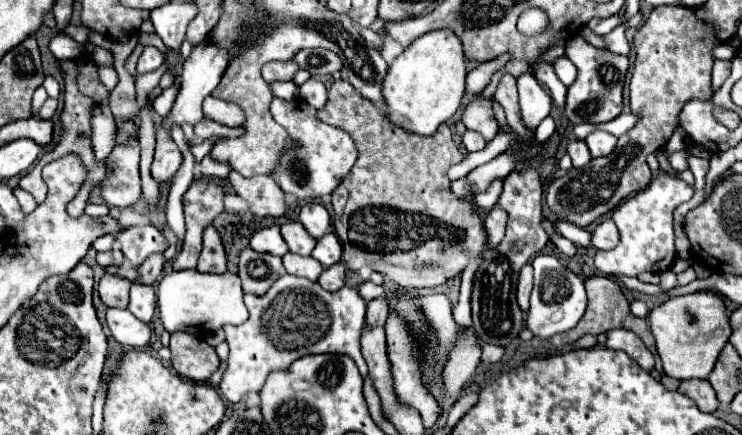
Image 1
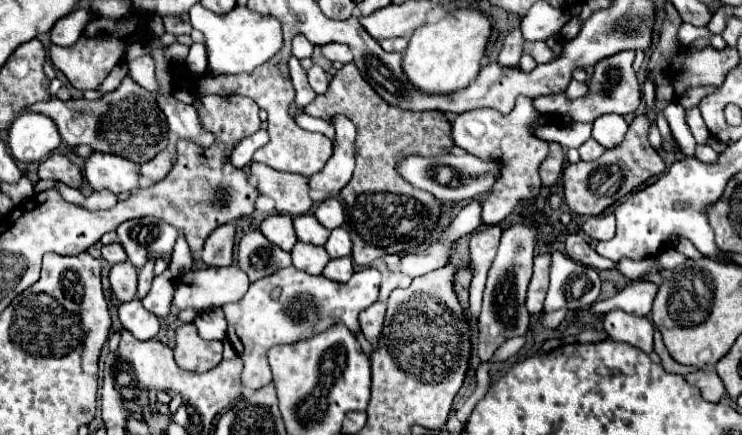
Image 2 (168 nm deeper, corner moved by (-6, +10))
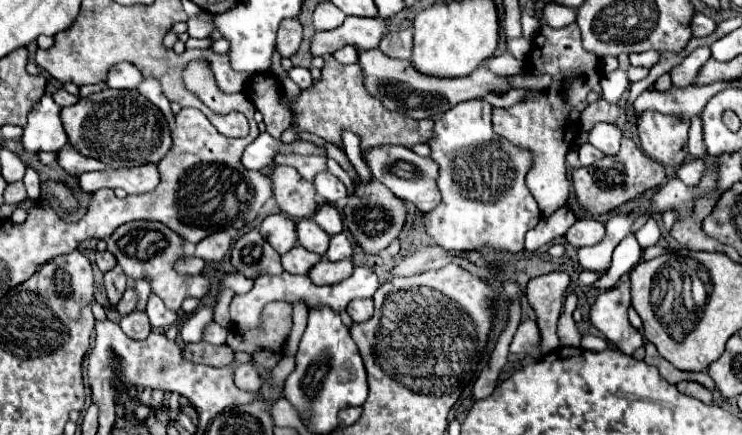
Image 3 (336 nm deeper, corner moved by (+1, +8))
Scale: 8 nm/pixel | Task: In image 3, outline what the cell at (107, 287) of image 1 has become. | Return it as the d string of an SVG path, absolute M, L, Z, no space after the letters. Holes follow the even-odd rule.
M113 268L113 270L105 272L105 290L107 290L107 298L113 306L121 300L125 288L127 288L127 276L123 270Z

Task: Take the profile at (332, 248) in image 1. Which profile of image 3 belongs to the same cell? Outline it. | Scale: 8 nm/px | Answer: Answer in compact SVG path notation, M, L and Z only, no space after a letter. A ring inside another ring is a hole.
M335 234L331 236L331 242L329 242L329 248L327 248L327 254L325 258L327 260L345 260L345 258L351 258L351 242L347 238L347 234Z

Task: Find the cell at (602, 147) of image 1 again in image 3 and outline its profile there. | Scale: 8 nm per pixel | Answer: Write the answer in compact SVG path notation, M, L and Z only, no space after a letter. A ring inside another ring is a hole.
M599 122L589 132L589 144L599 148L603 154L617 154L619 140L621 140L621 130L609 122Z

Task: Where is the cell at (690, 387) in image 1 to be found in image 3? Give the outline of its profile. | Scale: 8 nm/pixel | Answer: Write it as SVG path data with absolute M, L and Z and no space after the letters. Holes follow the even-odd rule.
M679 382L677 384L677 388L681 390L681 392L685 392L687 396L693 396L693 398L697 398L697 400L701 400L703 404L707 404L707 402L711 402L713 400L713 394L711 394L711 390L707 390L703 384L699 384L699 382Z

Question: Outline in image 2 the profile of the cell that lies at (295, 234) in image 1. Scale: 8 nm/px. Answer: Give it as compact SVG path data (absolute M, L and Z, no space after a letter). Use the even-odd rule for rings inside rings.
M304 214L304 216L296 216L294 218L294 228L296 228L296 236L300 242L306 244L314 244L314 246L324 246L330 230L326 230L314 214Z

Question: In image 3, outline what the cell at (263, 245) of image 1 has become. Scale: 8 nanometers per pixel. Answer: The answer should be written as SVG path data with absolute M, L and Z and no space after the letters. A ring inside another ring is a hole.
M283 214L267 216L259 226L261 236L279 252L285 254L297 244L297 232L295 232L295 220L285 218Z

